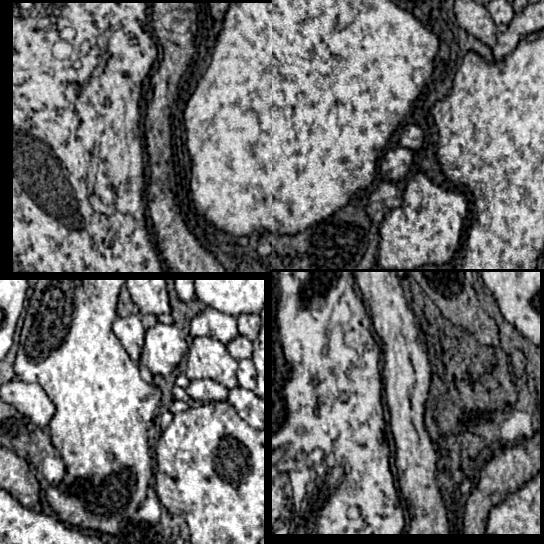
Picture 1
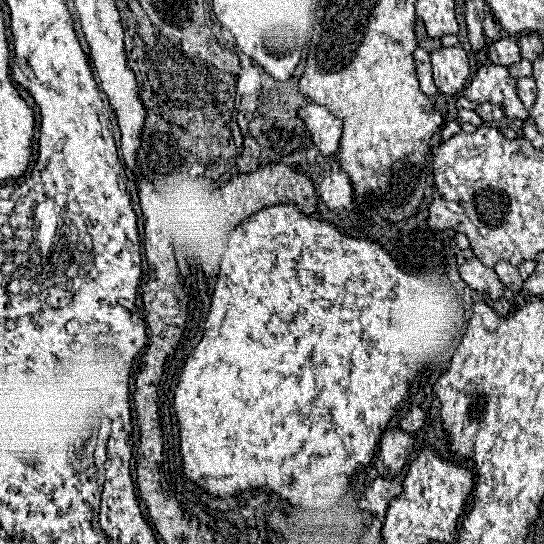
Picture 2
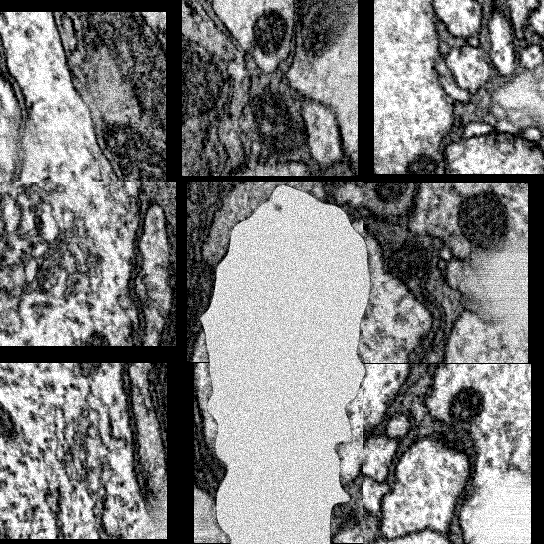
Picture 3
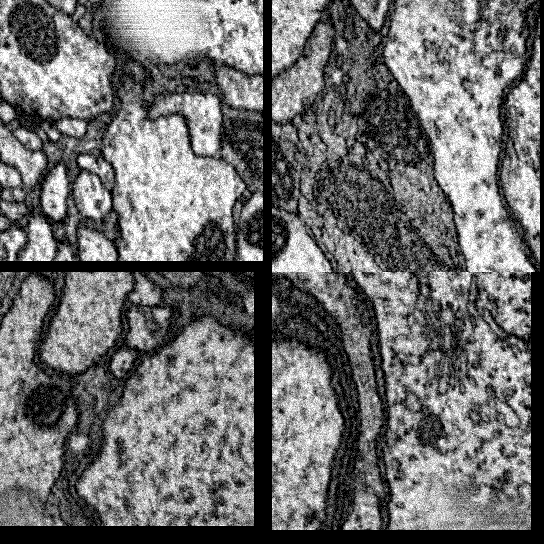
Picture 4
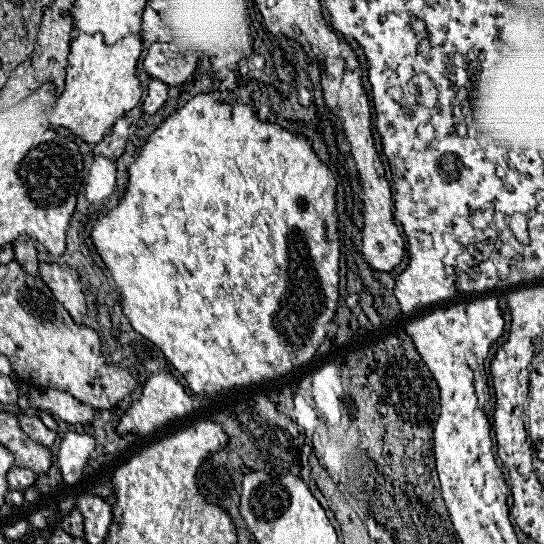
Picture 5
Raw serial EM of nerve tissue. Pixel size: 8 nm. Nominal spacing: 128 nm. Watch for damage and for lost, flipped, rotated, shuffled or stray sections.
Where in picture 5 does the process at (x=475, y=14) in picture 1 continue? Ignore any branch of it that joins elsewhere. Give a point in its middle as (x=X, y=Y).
(x=64, y=283)

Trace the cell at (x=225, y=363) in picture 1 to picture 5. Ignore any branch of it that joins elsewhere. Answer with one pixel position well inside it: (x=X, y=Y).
(x=5, y=429)

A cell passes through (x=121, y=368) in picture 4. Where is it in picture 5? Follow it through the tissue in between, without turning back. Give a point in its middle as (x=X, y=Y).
(x=155, y=97)

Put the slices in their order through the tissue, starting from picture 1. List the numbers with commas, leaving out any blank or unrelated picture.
1, 2, 3, 4, 5

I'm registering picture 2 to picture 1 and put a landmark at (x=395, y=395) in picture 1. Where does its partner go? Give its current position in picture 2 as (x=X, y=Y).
(x=127, y=135)

